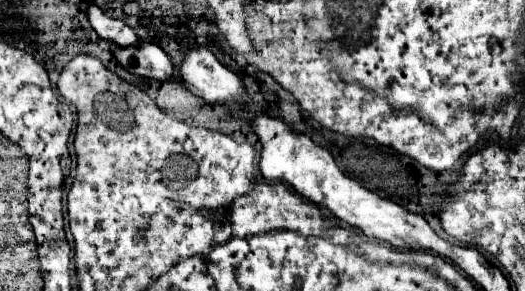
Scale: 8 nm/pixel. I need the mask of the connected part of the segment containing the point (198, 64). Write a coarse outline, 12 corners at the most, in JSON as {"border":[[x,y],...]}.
{"border":[[189,48],[183,86],[207,104],[247,96],[207,48]]}

